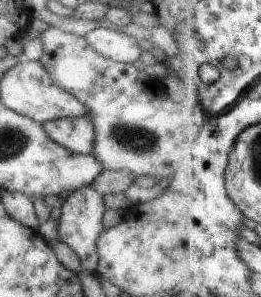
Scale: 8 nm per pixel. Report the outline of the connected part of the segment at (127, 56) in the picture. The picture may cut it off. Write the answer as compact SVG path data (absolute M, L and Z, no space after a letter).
M95 28L84 38L96 52L118 63L133 64L143 53L136 39L121 32L119 28Z

